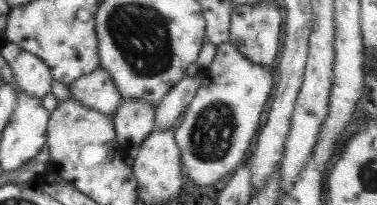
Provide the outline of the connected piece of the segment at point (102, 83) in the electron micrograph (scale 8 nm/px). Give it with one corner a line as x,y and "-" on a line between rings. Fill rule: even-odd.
102,67
74,80
69,86
69,91
74,100
104,114
114,115
123,100
114,78

